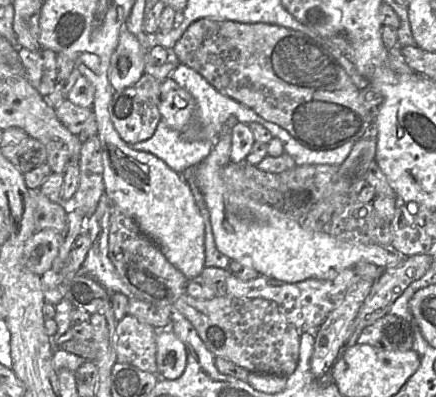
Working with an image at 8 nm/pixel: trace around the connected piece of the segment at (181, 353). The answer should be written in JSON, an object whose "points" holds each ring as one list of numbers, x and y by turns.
{"points":[[157,330,158,375,166,379,179,378,187,364,187,351,184,343,170,330]]}

